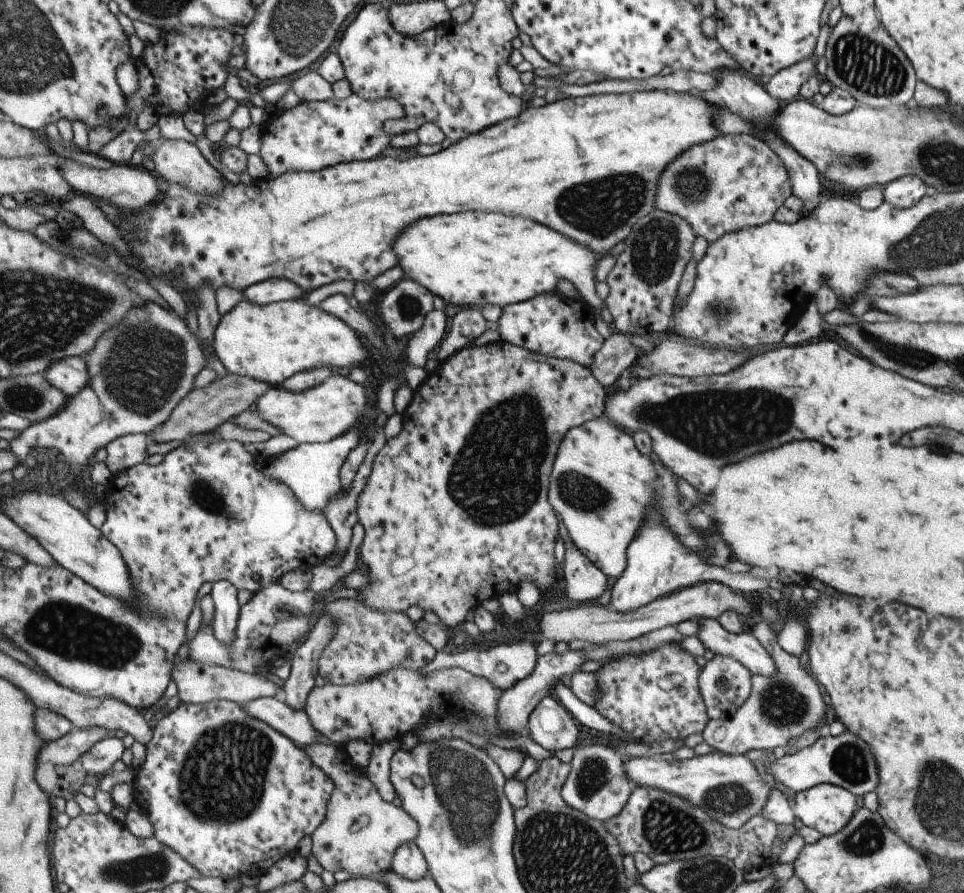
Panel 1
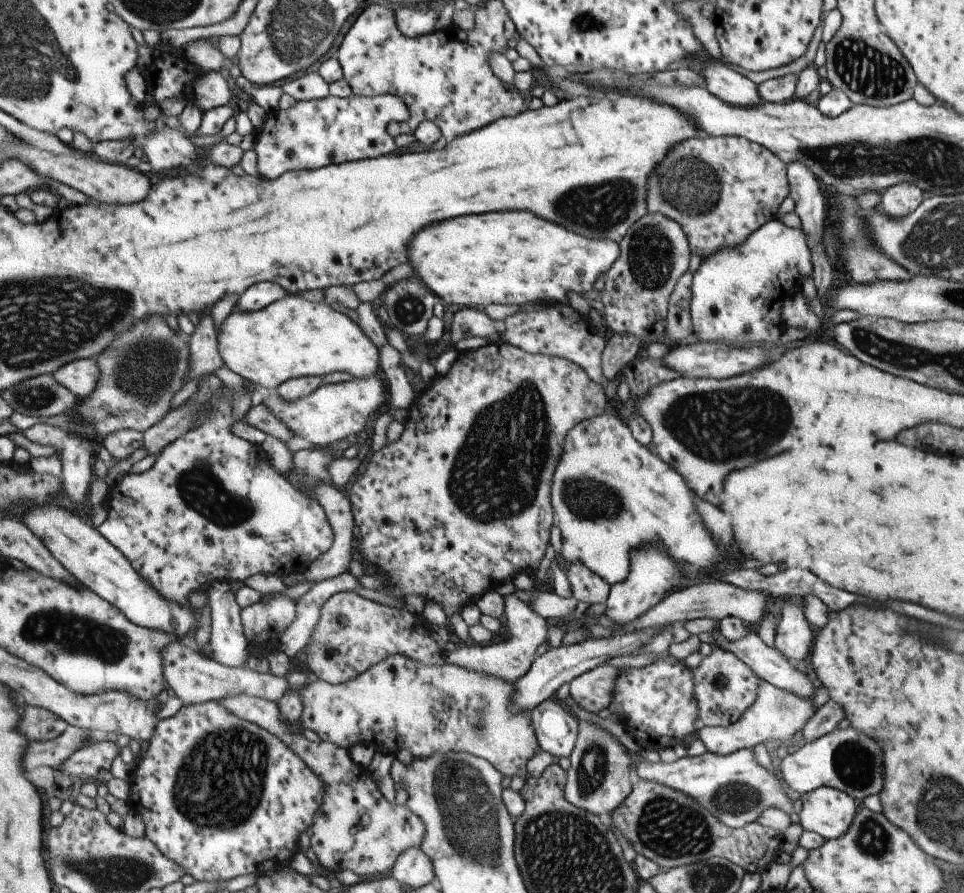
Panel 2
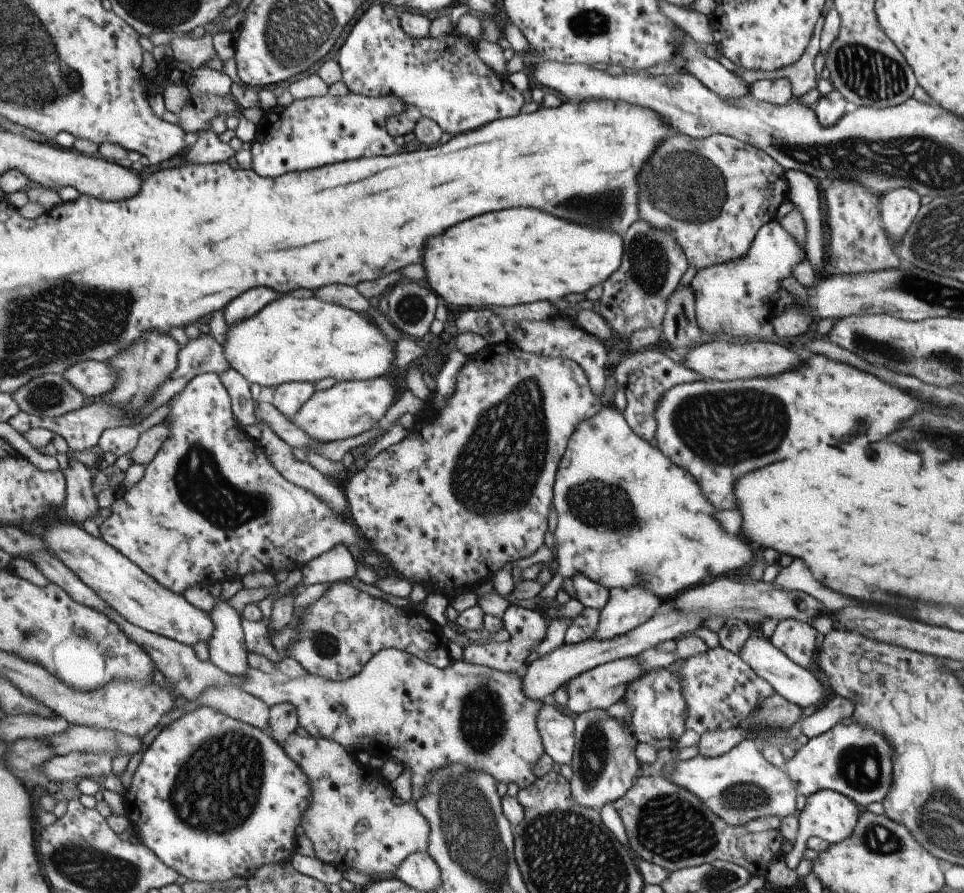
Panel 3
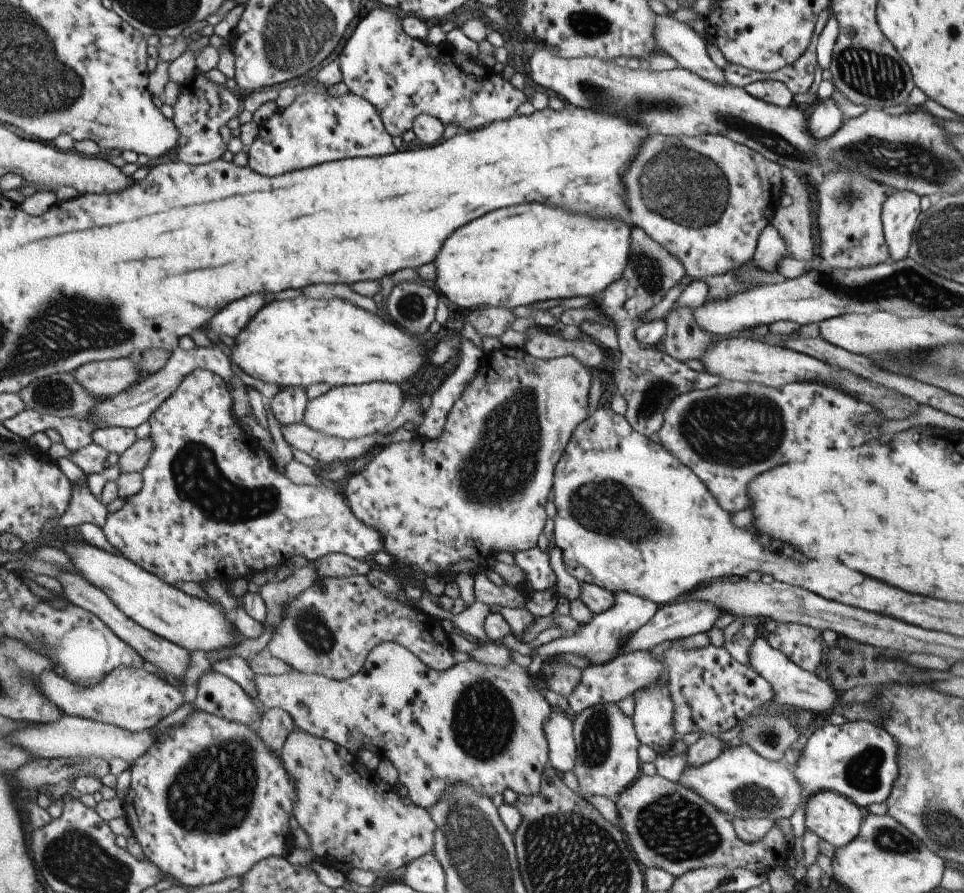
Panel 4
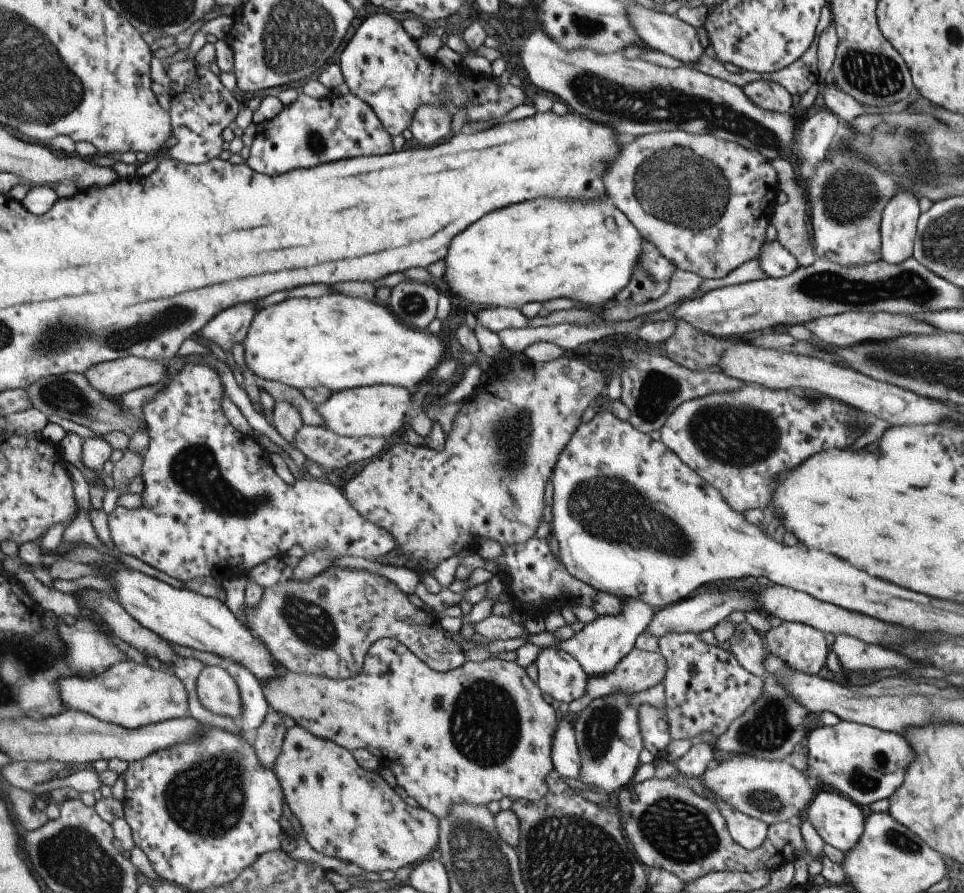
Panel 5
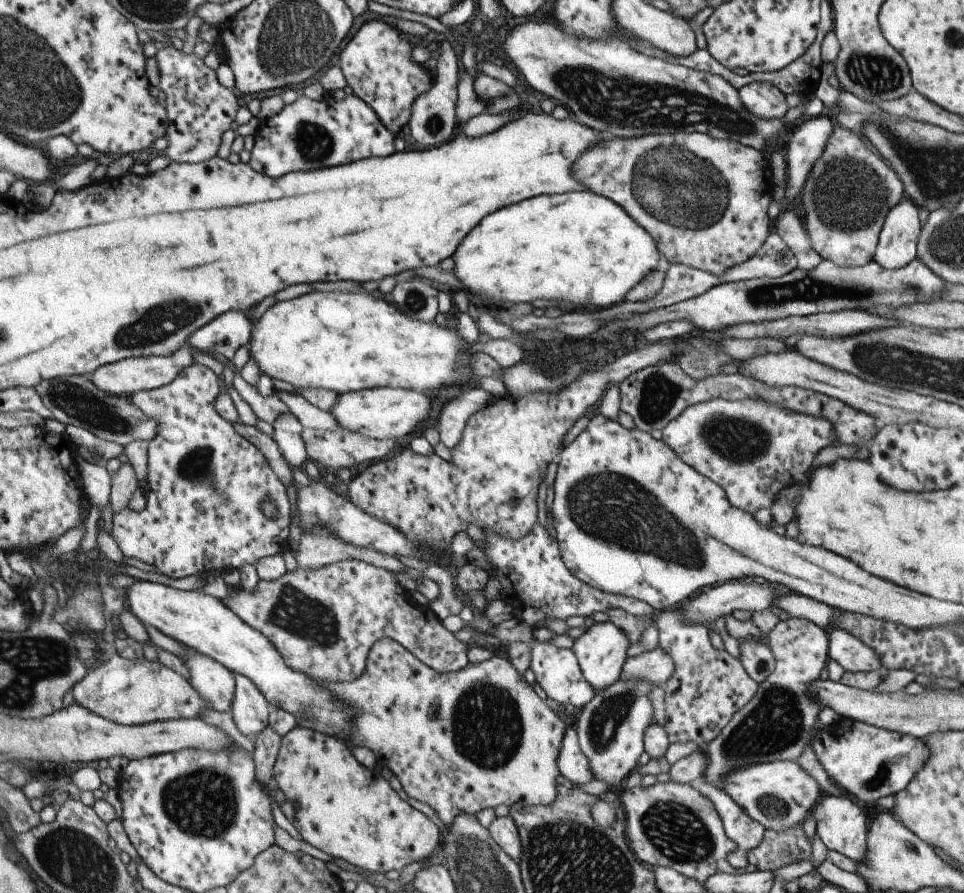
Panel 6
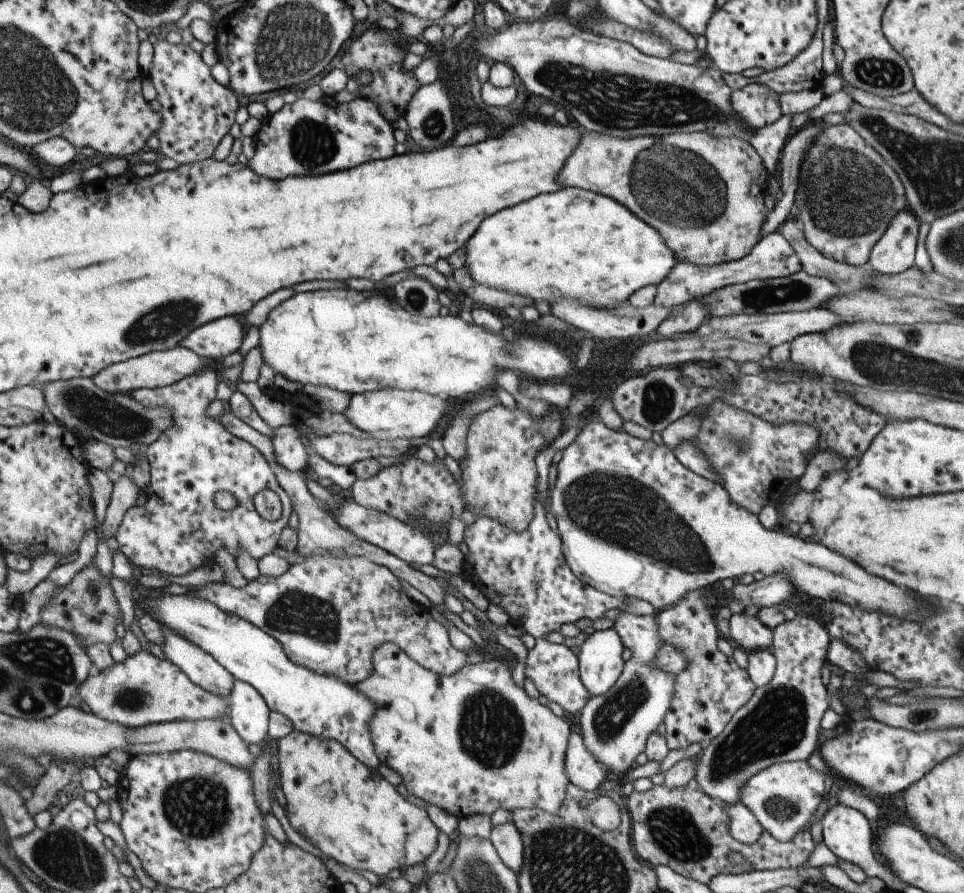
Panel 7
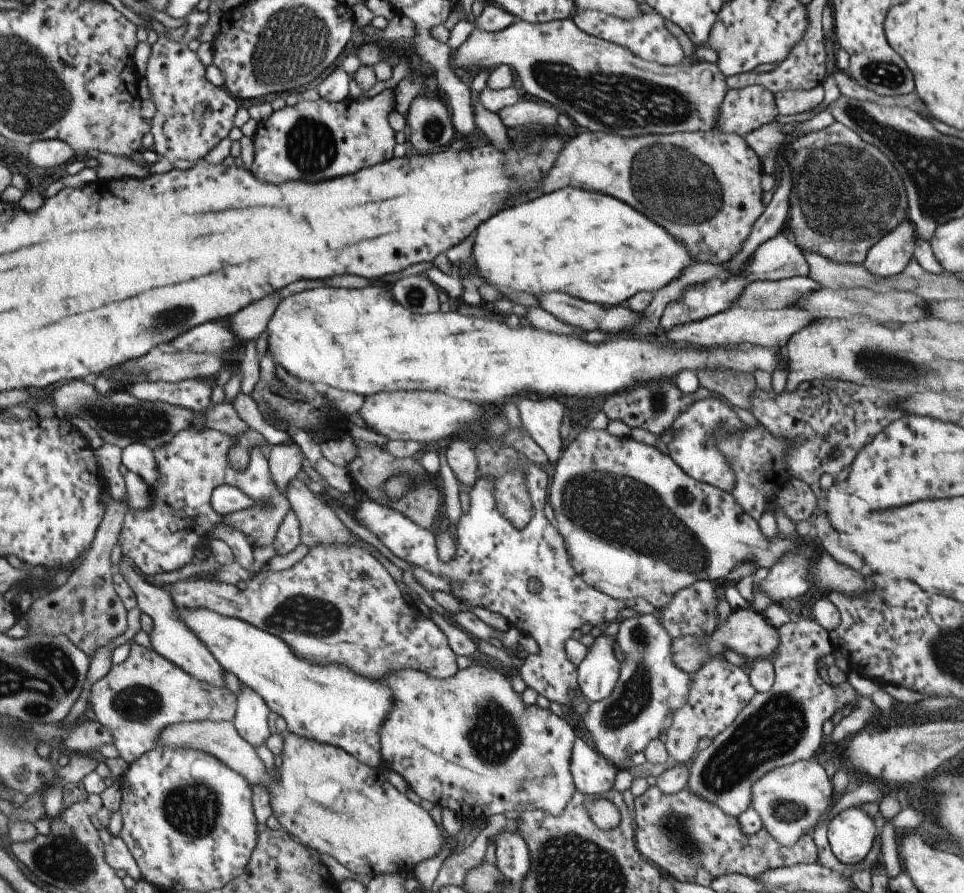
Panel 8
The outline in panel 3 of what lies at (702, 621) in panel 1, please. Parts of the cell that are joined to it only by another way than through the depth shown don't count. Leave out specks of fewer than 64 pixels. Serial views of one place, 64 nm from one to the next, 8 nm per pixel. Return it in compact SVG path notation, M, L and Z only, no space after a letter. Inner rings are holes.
M750 636L746 642L739 648L739 655L744 662L760 678L764 678L774 692L778 692L782 698L786 698L792 704L798 704L800 708L805 709L808 706L815 705L821 701L827 703L832 695L825 687L815 678L814 674L808 669L795 663L788 655L783 653L778 647L775 647L768 639L760 636Z

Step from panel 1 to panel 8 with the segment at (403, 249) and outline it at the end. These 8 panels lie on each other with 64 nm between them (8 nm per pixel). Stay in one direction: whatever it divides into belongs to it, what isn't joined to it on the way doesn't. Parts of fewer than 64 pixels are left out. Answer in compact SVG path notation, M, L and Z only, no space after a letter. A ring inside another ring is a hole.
M562 188L550 194L542 194L530 202L510 206L490 220L480 224L474 234L472 254L482 280L494 286L508 286L518 292L544 294L564 292L596 305L618 307L640 292L656 293L668 282L680 278L692 264L700 264L680 238L672 236L656 222L632 210L628 204L598 192Z

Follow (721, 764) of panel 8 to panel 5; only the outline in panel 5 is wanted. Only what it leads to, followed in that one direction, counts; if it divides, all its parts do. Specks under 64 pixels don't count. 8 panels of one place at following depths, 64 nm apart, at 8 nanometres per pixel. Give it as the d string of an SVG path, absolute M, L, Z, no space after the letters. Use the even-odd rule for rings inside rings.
M782 621L766 634L766 646L801 673L817 675L826 664L828 646L820 630L804 623ZM773 675L766 676L764 682L764 692L760 695L760 698L752 706L749 706L744 714L741 714L732 722L728 730L723 735L720 735L715 742L715 762L723 761L726 757L731 757L735 754L745 754L748 757L753 756L766 760L784 761L784 758L792 751L800 750L799 742L802 738L806 737L804 724L806 724L809 710L800 706L792 697L789 697Z

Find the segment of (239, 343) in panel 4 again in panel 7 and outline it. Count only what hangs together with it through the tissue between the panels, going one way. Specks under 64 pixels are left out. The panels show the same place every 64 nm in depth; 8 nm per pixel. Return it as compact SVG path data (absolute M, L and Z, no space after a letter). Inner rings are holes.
M375 288L368 292L357 290L318 290L318 292L304 292L304 294L296 294L294 298L282 302L280 306L276 306L270 314L266 317L266 320L259 326L259 344L258 348L261 350L261 355L264 360L264 364L268 364L275 374L282 374L292 380L292 382L298 382L304 386L312 385L314 387L327 386L331 389L336 389L348 394L367 393L387 388L402 388L402 390L424 390L424 392L430 392L430 394L438 394L438 396L444 396L444 398L458 398L458 400L470 400L472 394L476 392L482 392L482 390L492 390L496 386L494 382L494 374L500 370L500 368L512 368L524 376L530 376L530 378L538 378L538 380L554 380L554 378L570 378L574 376L574 364L568 356L564 356L564 352L554 346L552 342L548 344L548 340L534 340L530 338L520 338L516 342L512 342L512 346L508 346L502 338L503 334L494 335L488 334L482 328L473 325L468 325L460 315L447 315L441 317L423 317L410 314L405 311L399 304L395 305L392 298L380 294Z

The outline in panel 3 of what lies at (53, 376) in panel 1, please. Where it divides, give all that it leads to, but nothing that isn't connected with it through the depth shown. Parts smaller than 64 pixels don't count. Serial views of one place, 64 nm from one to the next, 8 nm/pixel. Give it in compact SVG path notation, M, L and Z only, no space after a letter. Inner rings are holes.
M104 361L79 362L69 366L62 376L88 401L102 398L115 385L115 373Z

